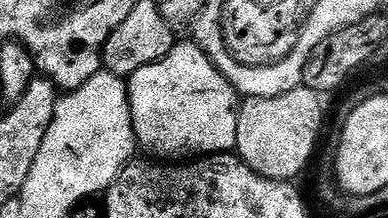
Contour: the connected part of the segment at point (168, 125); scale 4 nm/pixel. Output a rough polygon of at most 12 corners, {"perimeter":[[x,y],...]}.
{"perimeter":[[194,40],[126,83],[155,159],[234,150],[240,95]]}

